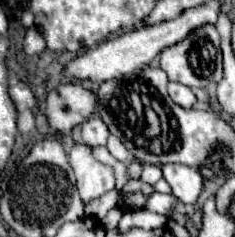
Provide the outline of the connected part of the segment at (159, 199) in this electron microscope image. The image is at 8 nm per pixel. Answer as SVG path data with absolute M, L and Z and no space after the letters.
M155 192L145 202L145 208L151 210L151 212L157 212L157 214L163 214L163 216L171 218L171 214L175 212L175 204L177 204L177 198L173 194L159 194L159 192Z

